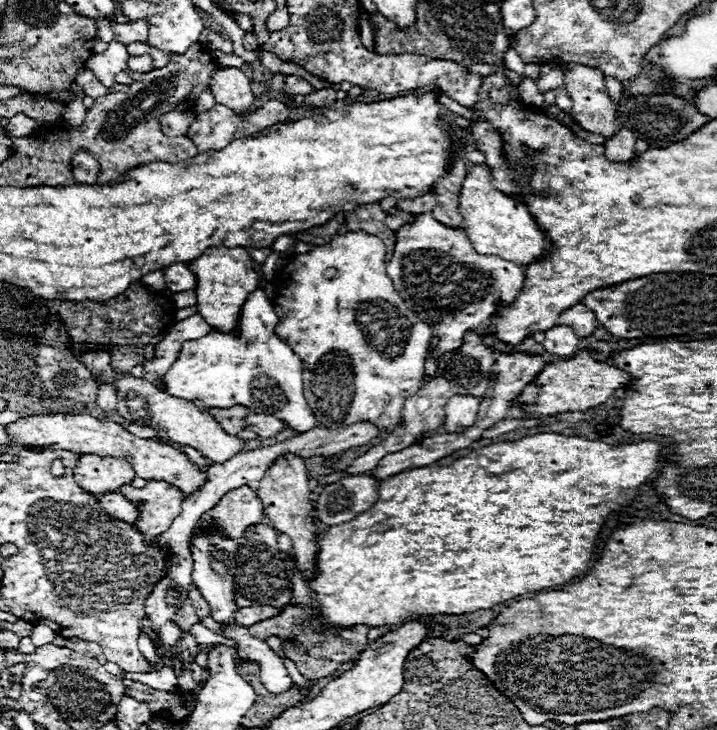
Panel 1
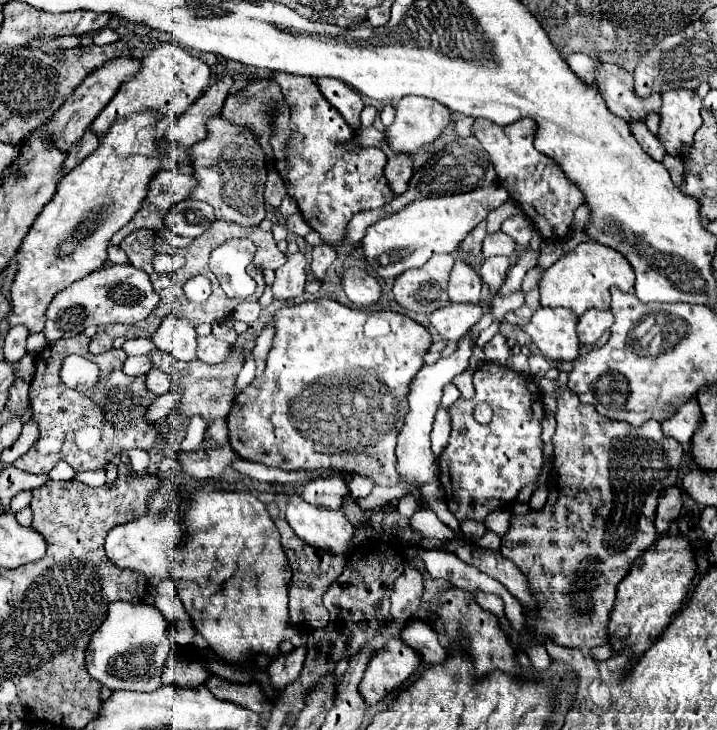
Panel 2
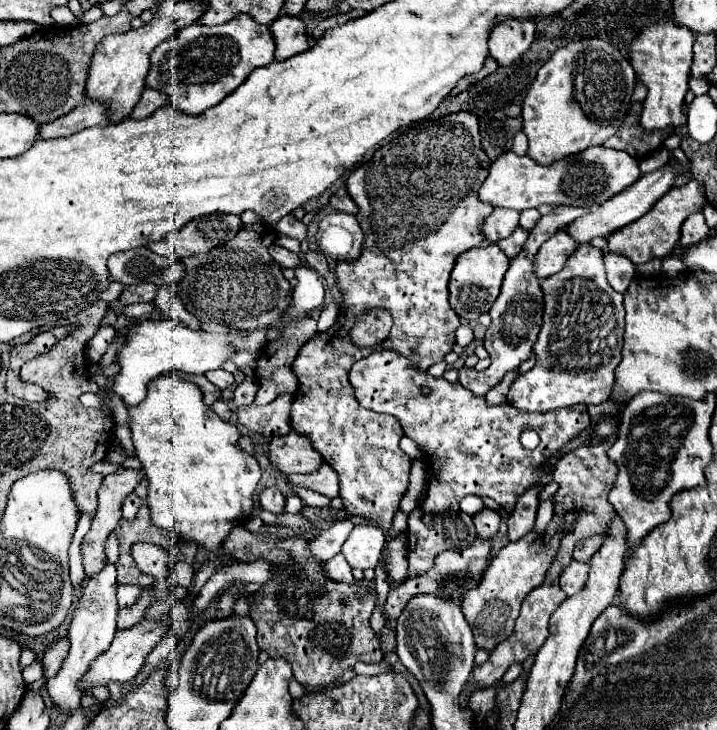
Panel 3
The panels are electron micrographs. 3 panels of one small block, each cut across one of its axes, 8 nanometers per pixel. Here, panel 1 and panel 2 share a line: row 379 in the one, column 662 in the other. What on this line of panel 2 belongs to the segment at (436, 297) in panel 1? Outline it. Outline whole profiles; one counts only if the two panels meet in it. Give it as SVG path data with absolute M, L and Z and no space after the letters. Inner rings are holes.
M692 398L684 406L680 406L680 410L668 422L662 424L662 430L664 430L664 436L674 438L680 444L690 444L698 426L700 426L700 406Z

